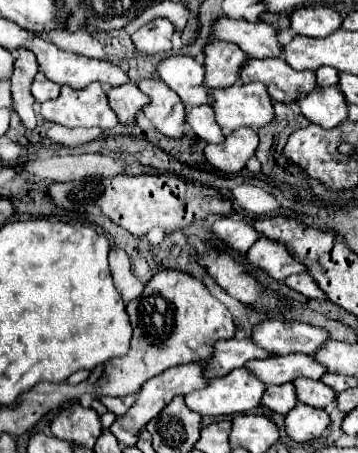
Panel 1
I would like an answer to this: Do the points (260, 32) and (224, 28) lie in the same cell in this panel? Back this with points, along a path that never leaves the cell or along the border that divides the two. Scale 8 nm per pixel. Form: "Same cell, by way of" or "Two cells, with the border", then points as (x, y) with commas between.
Same cell, by way of (253, 38)

